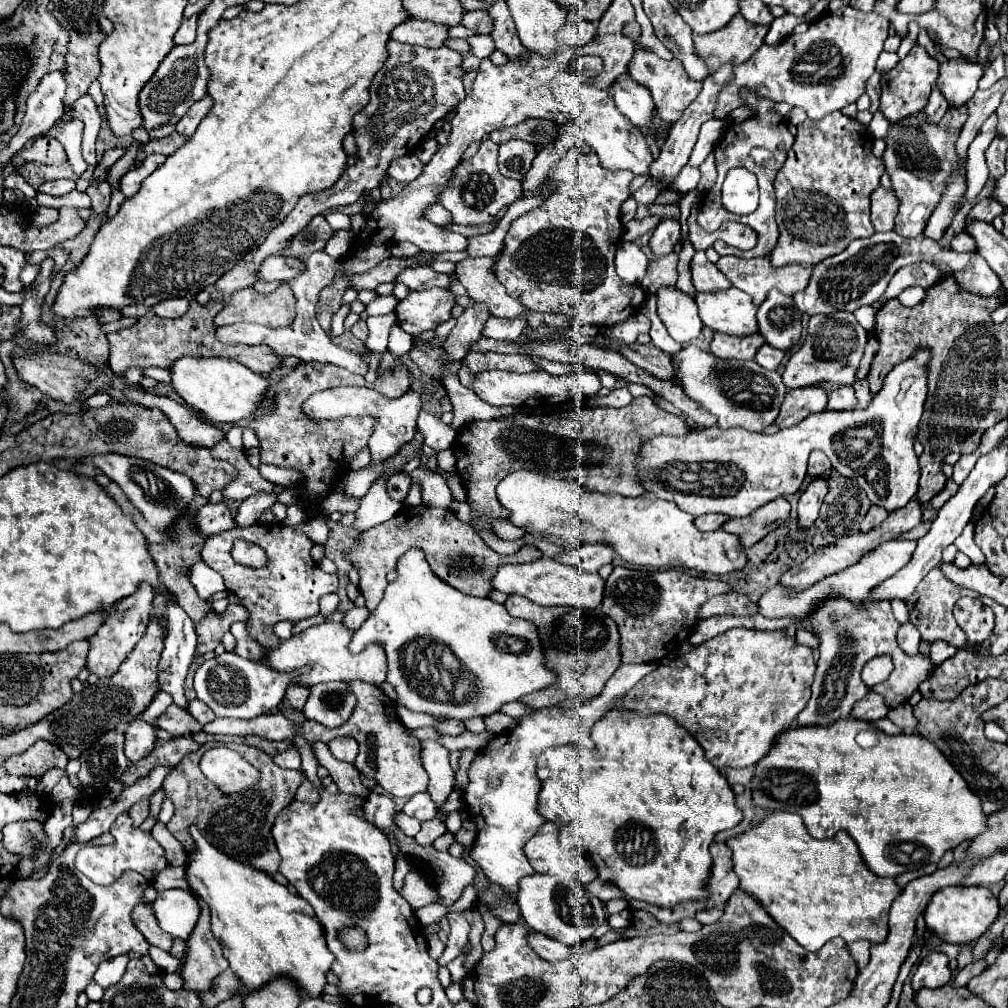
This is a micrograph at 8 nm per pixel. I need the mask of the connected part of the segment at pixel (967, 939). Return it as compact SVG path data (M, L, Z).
M948 886L948 888L938 890L938 894L932 896L932 900L924 912L924 918L926 918L926 924L944 942L970 944L988 932L988 928L994 924L998 914L1000 914L998 898L988 888L984 888L984 886L968 886L968 888Z

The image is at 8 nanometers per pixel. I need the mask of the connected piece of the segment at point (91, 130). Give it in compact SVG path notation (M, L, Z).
M90 94L78 98L78 102L74 102L74 106L66 108L66 114L72 118L80 118L84 122L84 138L82 138L82 156L90 166L98 164L96 152L94 152L94 142L102 124L98 106L92 102Z

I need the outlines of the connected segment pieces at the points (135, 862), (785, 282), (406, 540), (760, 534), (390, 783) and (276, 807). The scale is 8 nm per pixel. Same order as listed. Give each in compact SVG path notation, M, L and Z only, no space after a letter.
M128 812L120 814L114 820L114 824L110 828L110 834L114 836L114 844L86 845L79 850L75 858L75 868L80 870L84 876L88 876L90 880L94 880L96 884L110 884L126 870L140 872L142 876L146 876L146 880L152 882L168 866L164 848L152 838L150 832L144 832L144 830L136 828L132 824L132 818L130 818Z
M722 256L718 262L716 262L718 270L742 292L750 294L754 298L754 304L760 306L760 302L766 298L766 294L776 288L780 290L782 294L786 296L794 296L796 292L802 292L806 286L808 286L808 280L812 276L810 268L808 266L802 266L802 264L790 264L790 266L780 266L780 268L774 268L768 260L768 256L762 256L762 258L750 258L750 260L742 260L742 258L736 258L736 256Z
M404 506L402 512L398 512L392 520L362 532L360 540L354 542L354 546L348 552L350 562L358 564L358 572L360 572L358 588L360 594L366 598L366 608L370 612L380 604L384 596L388 584L386 574L396 568L398 558L410 548L422 548L432 572L452 588L466 592L470 596L490 596L490 592L494 590L492 578L500 566L528 564L542 558L542 552L536 546L522 546L512 556L496 554L478 536L478 532L466 522L460 522L452 510L438 510L428 506Z
M776 498L766 506L760 506L754 514L742 518L730 518L722 528L726 532L742 536L742 546L750 548L760 542L766 534L776 530L790 514L790 504L784 498Z
M348 682L354 690L358 704L352 712L352 716L338 728L329 729L315 720L308 719L303 723L302 738L308 744L314 744L318 740L330 742L334 736L352 736L360 744L360 752L356 758L356 768L366 776L376 780L388 794L396 798L410 798L418 792L426 792L428 786L428 774L420 760L420 740L408 732L408 728L400 722L396 714L396 702L392 702L380 688L370 686L366 682Z
M208 742L208 744L200 746L200 750L186 754L174 766L174 770L166 776L162 788L174 804L174 816L170 818L166 828L170 830L170 834L176 840L182 842L184 850L190 852L190 850L194 850L194 840L188 834L188 828L192 824L196 824L198 830L202 832L202 836L216 850L272 876L280 864L280 854L278 854L274 838L272 838L272 826L276 822L278 812L284 810L284 808L280 808L280 792L282 794L286 792L286 770L278 768L272 762L272 758L268 754L264 754L262 750L242 746L242 744L228 744L244 760L248 760L254 768L258 768L260 780L258 780L256 788L246 788L240 794L222 794L210 780L206 780L206 776L202 774L200 766L198 766L202 754L214 746L216 746L216 742Z

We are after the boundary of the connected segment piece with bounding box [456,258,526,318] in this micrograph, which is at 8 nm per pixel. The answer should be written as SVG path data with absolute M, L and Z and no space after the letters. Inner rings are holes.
M466 258L464 262L458 262L456 266L456 276L468 290L468 296L474 302L482 302L488 306L492 316L500 318L526 318L522 312L526 308L514 298L506 294L506 290L494 280L492 276L492 258Z

